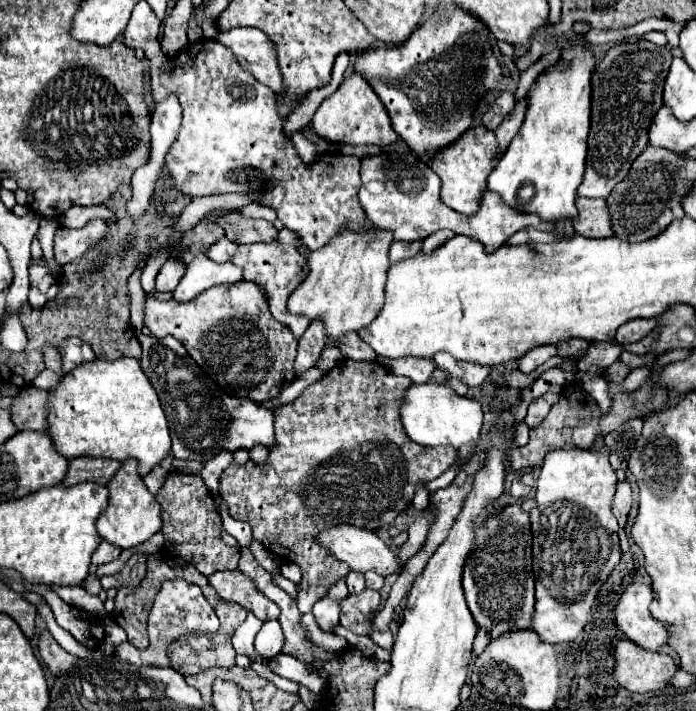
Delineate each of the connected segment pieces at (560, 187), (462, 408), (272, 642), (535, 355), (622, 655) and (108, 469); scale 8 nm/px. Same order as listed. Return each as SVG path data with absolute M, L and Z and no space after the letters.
M572 43L564 47L558 63L545 69L533 82L528 91L528 111L522 129L488 175L488 189L498 193L504 205L520 213L536 213L548 223L578 215L574 201L588 151L592 67L592 53Z
M422 383L412 385L402 407L402 423L408 437L422 447L454 447L462 449L474 445L482 429L482 407L476 399L460 397L446 385Z
M278 619L266 621L255 637L255 650L265 659L271 659L281 652L283 645L284 635L282 635Z
M544 345L544 347L536 347L532 351L528 351L524 357L518 359L518 369L522 373L532 373L536 367L544 365L548 359L558 355L558 345Z
M624 639L616 645L616 681L632 693L654 693L670 687L672 677L680 667L670 655L644 651Z
M76 457L70 461L68 473L62 485L78 485L84 481L94 481L100 485L108 485L112 475L120 469L120 461L116 459L94 459L94 457Z

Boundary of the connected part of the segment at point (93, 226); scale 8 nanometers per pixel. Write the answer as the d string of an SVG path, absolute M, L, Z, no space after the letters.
M102 219L88 221L82 229L70 229L70 227L58 227L54 237L54 257L60 265L72 263L94 245L104 239L108 233L108 223Z

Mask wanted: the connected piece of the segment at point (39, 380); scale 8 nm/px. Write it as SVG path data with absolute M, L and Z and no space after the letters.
M47 369L43 370L40 375L37 375L32 382L34 387L38 387L38 389L46 389L46 391L52 391L52 389L56 387L56 383L58 383L56 375L47 373Z

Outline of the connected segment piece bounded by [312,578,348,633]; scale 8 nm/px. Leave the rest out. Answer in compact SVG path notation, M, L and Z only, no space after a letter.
M341 578L334 583L328 594L320 599L314 609L312 609L312 615L316 617L316 623L320 625L322 631L330 633L336 625L338 625L338 617L340 617L339 600L341 594L338 590L348 590L346 585L346 578Z

